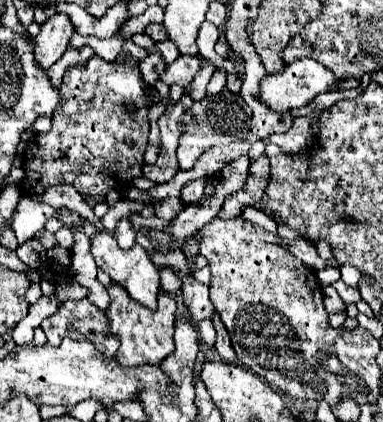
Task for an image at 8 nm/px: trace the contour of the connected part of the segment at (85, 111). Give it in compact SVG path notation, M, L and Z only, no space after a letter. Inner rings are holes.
M94 55L86 65L72 67L64 73L60 93L64 103L56 109L52 117L52 129L44 135L32 137L28 151L24 153L24 171L26 177L20 183L20 189L26 193L42 193L48 185L68 183L88 199L88 203L98 203L106 199L110 189L124 191L134 177L142 177L142 161L146 149L146 131L148 131L148 113L152 107L150 87L144 83L144 77L138 67L138 59L126 57L124 63L106 61ZM126 137L132 137L132 145L126 143Z

